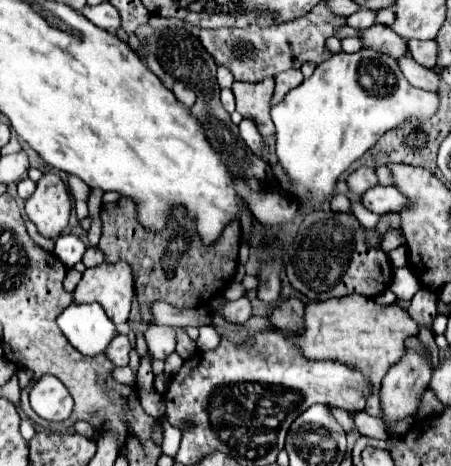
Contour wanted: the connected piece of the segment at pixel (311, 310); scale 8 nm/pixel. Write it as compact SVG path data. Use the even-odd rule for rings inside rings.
M352 294L352 296L332 298L332 300L324 300L324 302L310 302L306 306L306 312L304 312L304 332L298 334L298 336L292 336L292 334L284 334L284 336L290 336L290 340L294 340L300 346L300 350L304 352L306 358L312 358L312 360L340 360L348 366L358 366L358 370L362 370L362 374L366 374L366 378L374 386L374 394L372 394L372 398L368 398L368 404L366 404L364 410L370 416L380 418L380 400L378 400L380 382L382 382L384 374L388 372L388 368L394 366L406 354L404 340L410 338L410 336L418 336L418 330L420 330L418 324L408 316L408 312L398 302L382 306L382 304L376 304L374 300L370 300L366 296Z

